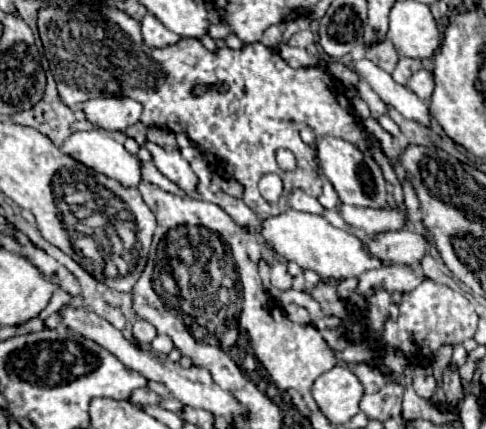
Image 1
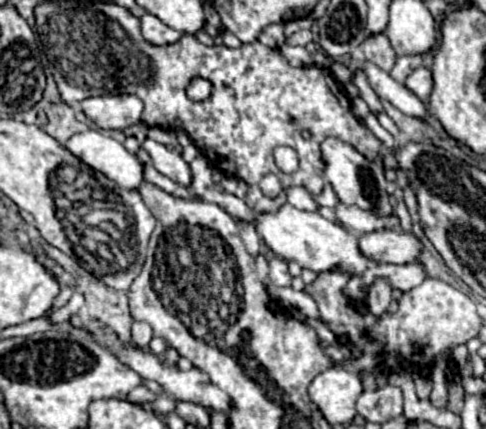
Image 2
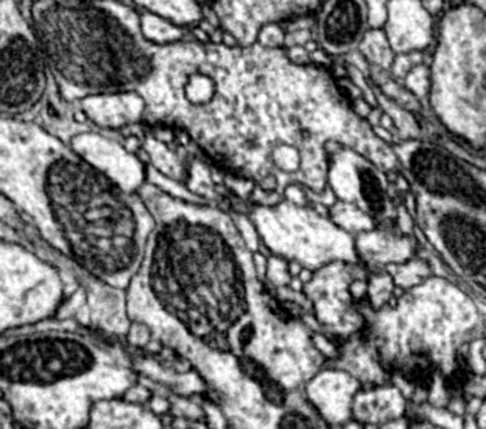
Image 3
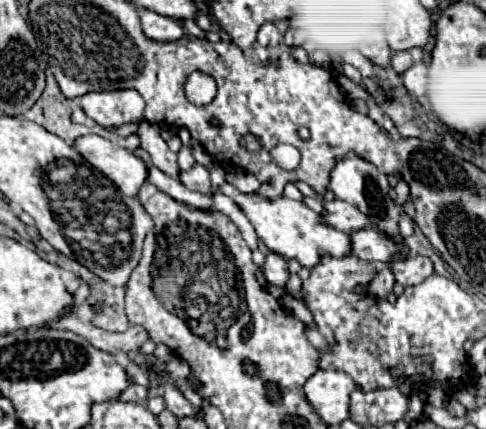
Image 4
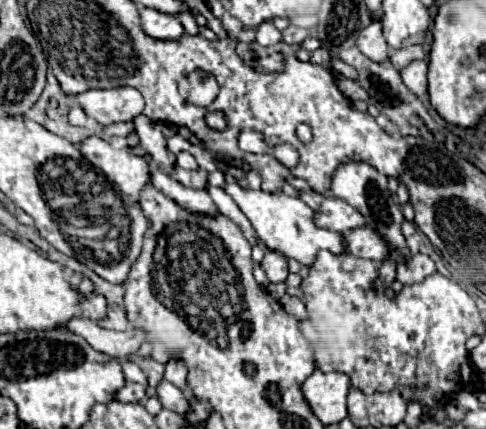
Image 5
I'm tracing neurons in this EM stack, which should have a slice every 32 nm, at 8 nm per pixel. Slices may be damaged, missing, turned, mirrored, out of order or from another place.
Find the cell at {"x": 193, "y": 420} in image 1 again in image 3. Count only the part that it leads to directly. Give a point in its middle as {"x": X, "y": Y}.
{"x": 181, "y": 407}

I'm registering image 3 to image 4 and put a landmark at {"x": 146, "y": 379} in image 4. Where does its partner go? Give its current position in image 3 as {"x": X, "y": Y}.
{"x": 146, "y": 379}

